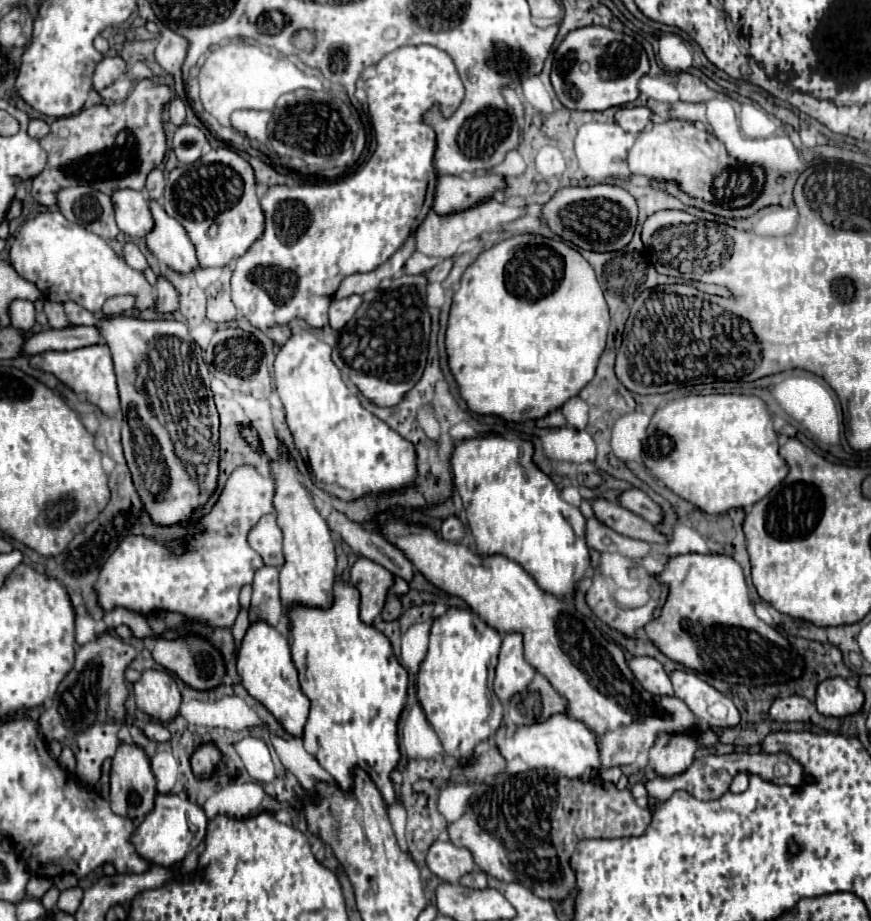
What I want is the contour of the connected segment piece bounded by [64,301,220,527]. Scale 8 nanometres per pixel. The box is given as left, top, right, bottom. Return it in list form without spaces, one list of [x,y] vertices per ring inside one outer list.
[[[64,303],[72,325],[96,325],[112,351],[118,391],[122,401],[122,447],[132,483],[142,499],[144,511],[158,527],[178,525],[192,519],[200,505],[206,505],[216,493],[218,481],[218,413],[210,391],[210,371],[202,361],[202,349],[190,339],[188,327],[182,321],[140,321],[126,317],[94,317],[84,307]]]

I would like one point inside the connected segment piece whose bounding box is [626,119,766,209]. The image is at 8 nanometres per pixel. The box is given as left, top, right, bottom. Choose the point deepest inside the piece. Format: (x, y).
(694, 159)

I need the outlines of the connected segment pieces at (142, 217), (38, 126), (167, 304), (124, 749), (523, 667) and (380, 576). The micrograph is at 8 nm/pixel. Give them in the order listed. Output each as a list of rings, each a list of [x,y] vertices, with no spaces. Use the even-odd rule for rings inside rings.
[[[120,189],[112,193],[114,213],[118,229],[130,237],[144,237],[152,229],[152,217],[148,211],[148,201],[142,191]]]
[[[32,119],[30,121],[30,127],[28,127],[28,133],[34,137],[34,139],[42,139],[50,133],[50,125],[42,119]]]
[[[158,275],[156,277],[156,301],[152,305],[152,309],[156,313],[174,313],[178,311],[178,305],[180,305],[180,295],[178,295],[178,289],[164,277],[164,275]]]
[[[122,743],[112,757],[112,771],[110,771],[110,803],[112,811],[122,817],[130,817],[132,821],[140,823],[152,809],[156,799],[156,779],[150,771],[150,761],[146,753],[136,745]]]
[[[508,633],[502,639],[502,649],[498,655],[496,665],[496,679],[494,679],[494,691],[500,697],[500,701],[508,701],[514,693],[522,691],[536,675],[536,669],[524,659],[522,649],[522,635],[520,633]]]
[[[360,557],[350,571],[350,579],[362,595],[360,597],[360,617],[364,623],[370,625],[382,613],[386,605],[386,597],[394,585],[394,575],[382,565],[366,557]]]

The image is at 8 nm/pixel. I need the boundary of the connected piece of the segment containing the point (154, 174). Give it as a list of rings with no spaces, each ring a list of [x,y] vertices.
[[[154,169],[150,171],[148,179],[146,179],[146,191],[148,191],[148,197],[150,199],[160,199],[164,195],[164,185],[166,185],[166,179],[164,179],[164,173],[160,169]]]

